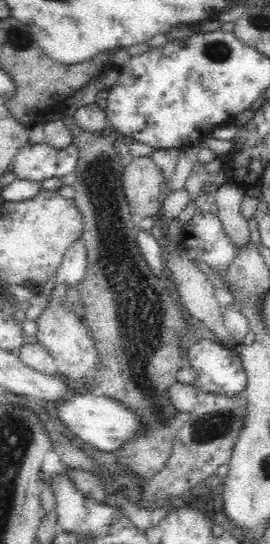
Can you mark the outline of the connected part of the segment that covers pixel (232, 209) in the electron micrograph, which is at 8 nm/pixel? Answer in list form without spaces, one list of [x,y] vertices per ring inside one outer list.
[[[218,184],[215,200],[217,215],[224,226],[227,237],[235,244],[235,249],[243,249],[250,244],[248,220],[240,213],[241,199],[245,196],[236,184]]]

